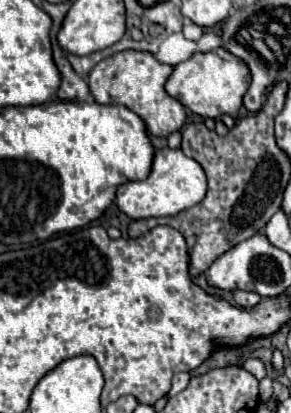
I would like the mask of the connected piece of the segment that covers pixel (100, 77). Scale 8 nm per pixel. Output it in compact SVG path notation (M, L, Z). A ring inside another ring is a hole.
M124 50L98 62L88 76L88 86L98 104L122 104L146 122L152 136L170 136L172 132L180 130L186 120L186 108L164 90L172 70L174 66L158 62L152 52Z

